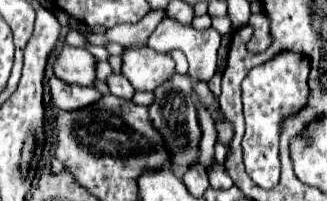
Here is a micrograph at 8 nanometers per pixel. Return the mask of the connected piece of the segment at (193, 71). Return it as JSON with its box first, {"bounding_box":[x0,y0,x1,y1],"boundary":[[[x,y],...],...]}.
{"bounding_box":[147,16,220,82],"boundary":[[[164,16],[147,45],[162,54],[168,54],[170,50],[184,52],[190,64],[190,78],[194,80],[208,82],[216,72],[220,34],[214,28],[196,30],[192,24],[182,24],[170,16]]]}

